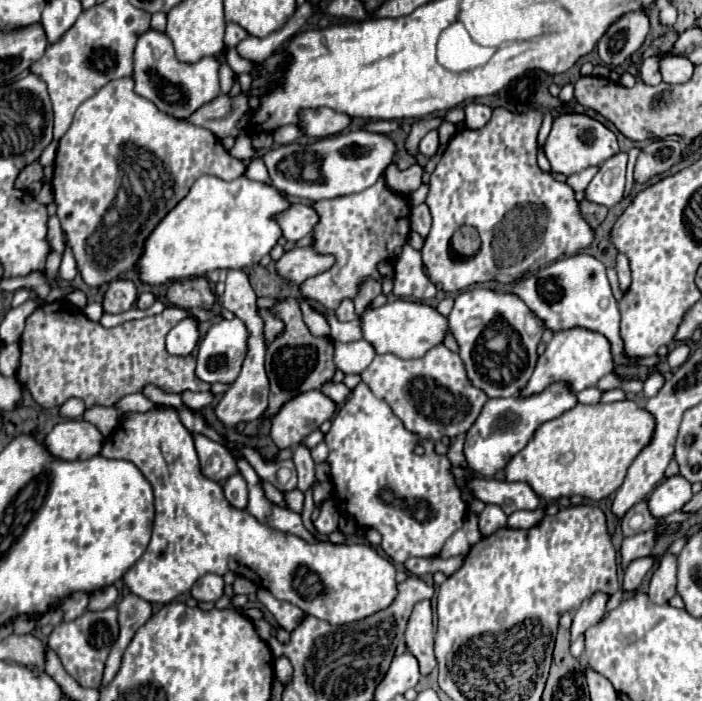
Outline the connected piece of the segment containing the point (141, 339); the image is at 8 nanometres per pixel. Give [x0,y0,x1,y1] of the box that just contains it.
[16,300,204,408]

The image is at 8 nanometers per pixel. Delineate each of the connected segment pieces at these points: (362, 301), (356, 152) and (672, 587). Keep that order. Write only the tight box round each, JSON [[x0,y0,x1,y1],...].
[[354,280,382,316],[262,130,396,200],[648,554,678,604]]

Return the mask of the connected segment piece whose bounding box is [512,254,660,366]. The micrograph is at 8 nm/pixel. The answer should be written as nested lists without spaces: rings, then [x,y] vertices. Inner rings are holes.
[[[574,254],[564,260],[556,260],[554,264],[540,268],[536,274],[522,278],[516,286],[512,286],[512,292],[518,294],[526,306],[546,324],[548,330],[560,332],[570,328],[586,328],[592,332],[598,332],[608,338],[612,344],[612,356],[614,364],[634,364],[634,366],[652,366],[658,364],[658,355],[646,360],[628,360],[622,356],[622,338],[620,338],[620,310],[618,302],[612,294],[606,266],[588,254]]]

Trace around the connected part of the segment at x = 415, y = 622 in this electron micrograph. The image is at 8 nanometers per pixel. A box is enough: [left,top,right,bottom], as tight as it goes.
[406,600,438,676]

